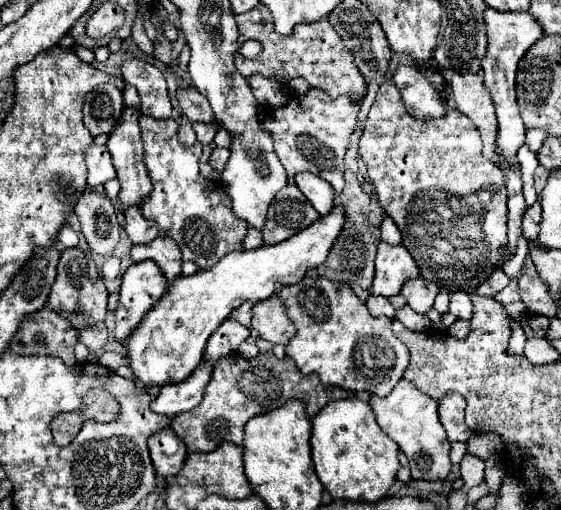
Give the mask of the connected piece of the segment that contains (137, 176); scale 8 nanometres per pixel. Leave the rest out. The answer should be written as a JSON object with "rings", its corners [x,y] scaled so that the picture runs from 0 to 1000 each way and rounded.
{"rings":[[[221,212],[217,225],[205,241],[198,267],[194,267],[194,278],[191,278],[194,302],[201,306],[201,325],[209,333],[209,353],[216,357],[216,376],[209,380],[216,420],[234,404],[251,404],[273,369],[273,361],[262,345],[262,333],[255,329],[255,275],[251,275],[248,239],[244,239],[248,227],[251,227],[248,216]]]}

